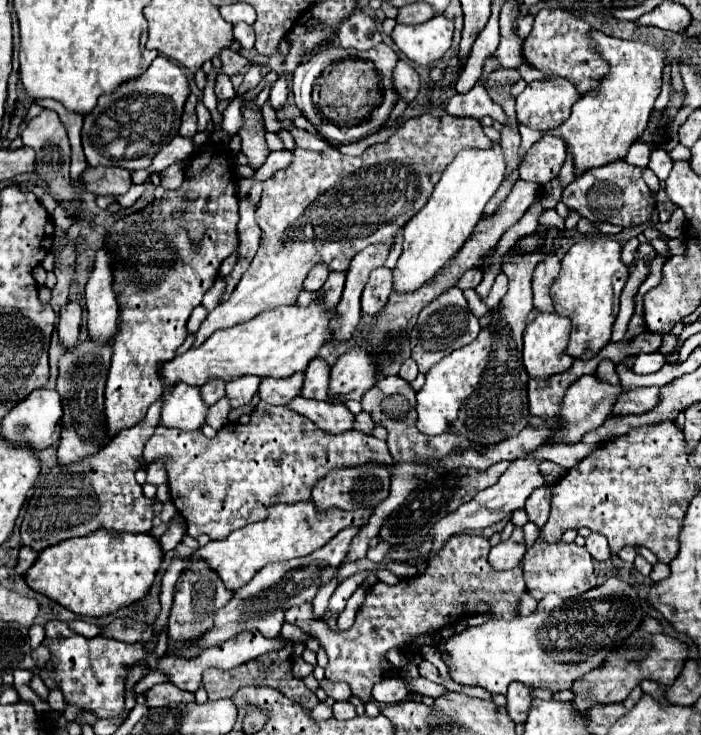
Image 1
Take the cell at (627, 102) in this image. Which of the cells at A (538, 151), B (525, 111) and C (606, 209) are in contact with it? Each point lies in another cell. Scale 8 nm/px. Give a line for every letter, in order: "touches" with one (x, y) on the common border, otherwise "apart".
A: touches (558, 137)
B: touches (568, 116)
C: touches (600, 165)

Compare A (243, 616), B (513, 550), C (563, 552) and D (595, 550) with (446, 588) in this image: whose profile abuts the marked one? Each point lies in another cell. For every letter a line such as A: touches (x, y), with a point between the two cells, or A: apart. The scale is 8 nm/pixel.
A: touches (291, 607)
B: touches (493, 567)
C: touches (524, 578)
D: apart

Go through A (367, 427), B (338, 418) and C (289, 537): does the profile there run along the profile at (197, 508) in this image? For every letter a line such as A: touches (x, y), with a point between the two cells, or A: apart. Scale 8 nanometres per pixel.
A: touches (362, 432)
B: touches (315, 423)
C: touches (261, 519)

